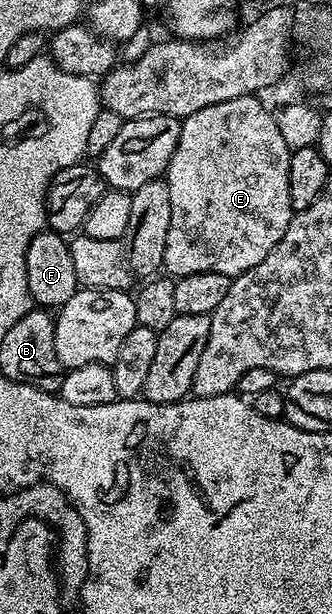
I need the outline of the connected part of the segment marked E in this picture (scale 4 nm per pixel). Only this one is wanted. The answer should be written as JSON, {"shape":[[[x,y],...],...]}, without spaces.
{"shape":[[[252,95],[235,97],[235,101],[207,105],[207,109],[199,109],[199,113],[191,113],[181,120],[179,145],[175,145],[175,153],[169,162],[169,170],[163,176],[171,193],[171,225],[167,228],[167,249],[163,253],[163,267],[170,276],[180,277],[191,273],[223,273],[230,277],[242,275],[247,273],[247,269],[255,269],[255,265],[259,265],[259,261],[263,261],[263,257],[267,257],[267,253],[271,253],[271,249],[279,245],[283,233],[287,233],[287,225],[295,214],[291,205],[291,189],[287,185],[290,149],[287,141],[283,141],[279,133],[279,125],[275,125],[273,111],[265,108],[259,100],[260,98]]]}

